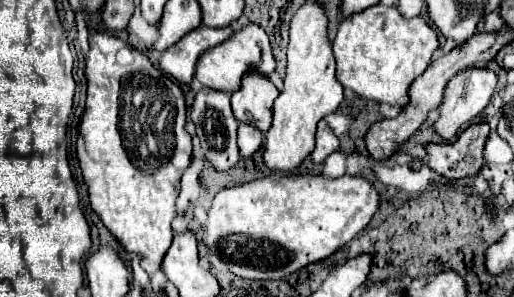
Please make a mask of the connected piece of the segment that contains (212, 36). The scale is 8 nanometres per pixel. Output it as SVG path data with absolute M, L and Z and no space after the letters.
M200 25L198 29L184 35L178 43L174 43L174 47L168 47L164 51L164 57L160 61L160 69L170 79L174 79L182 85L190 85L194 79L194 71L196 71L196 63L198 63L200 55L206 53L208 49L220 45L222 41L230 39L232 35L234 35L232 27L210 29L210 27Z

